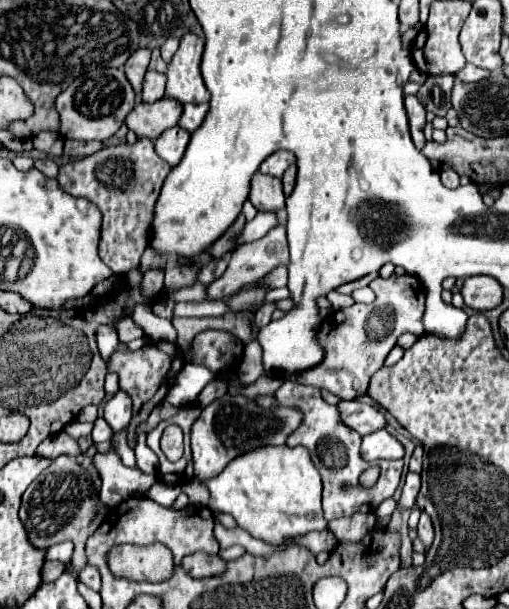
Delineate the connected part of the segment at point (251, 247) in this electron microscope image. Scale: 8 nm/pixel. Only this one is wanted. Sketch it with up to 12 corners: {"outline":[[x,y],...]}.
{"outline":[[285,226],[231,254],[209,300],[229,300],[277,266],[287,266]]}

